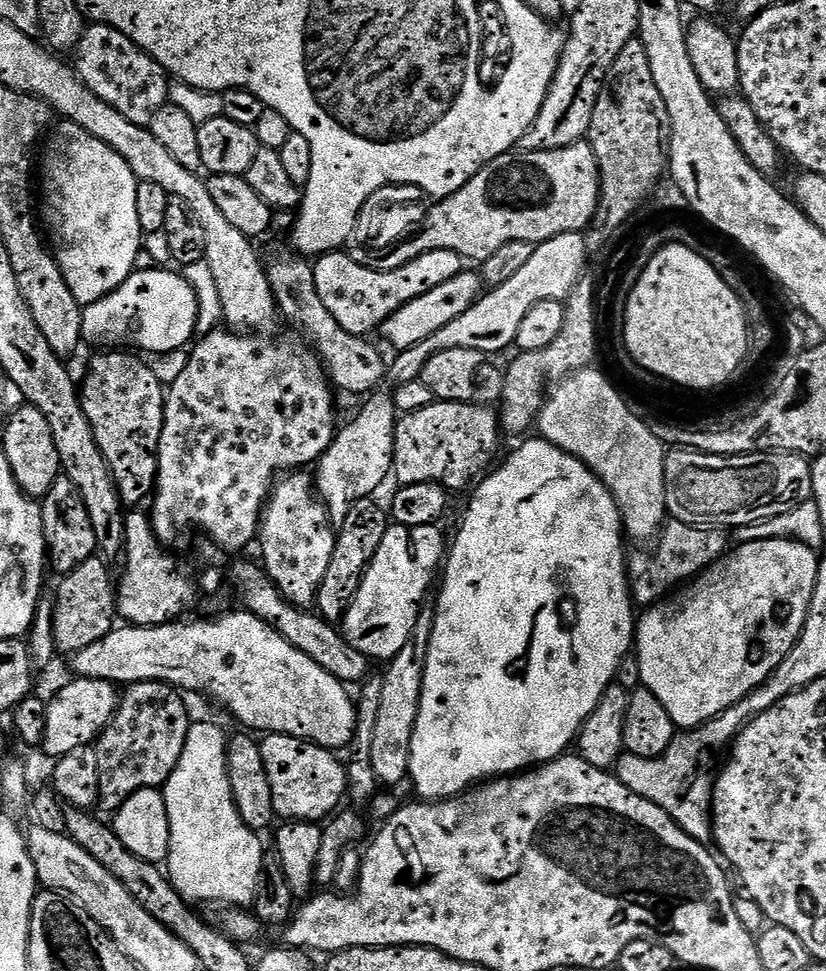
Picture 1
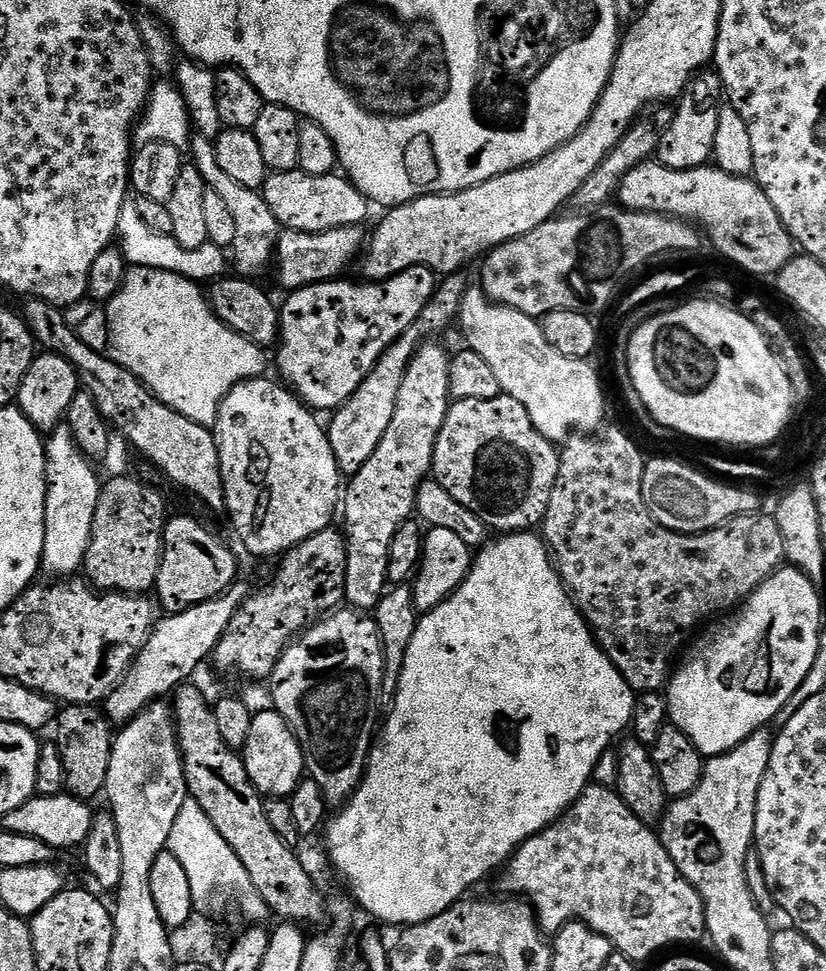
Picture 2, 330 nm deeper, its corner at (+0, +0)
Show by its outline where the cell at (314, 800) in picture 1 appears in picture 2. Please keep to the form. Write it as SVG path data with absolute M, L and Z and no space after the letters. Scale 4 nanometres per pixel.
M275 710L257 711L250 722L250 732L242 749L244 769L256 791L265 797L291 797L305 779L304 755L290 726Z

